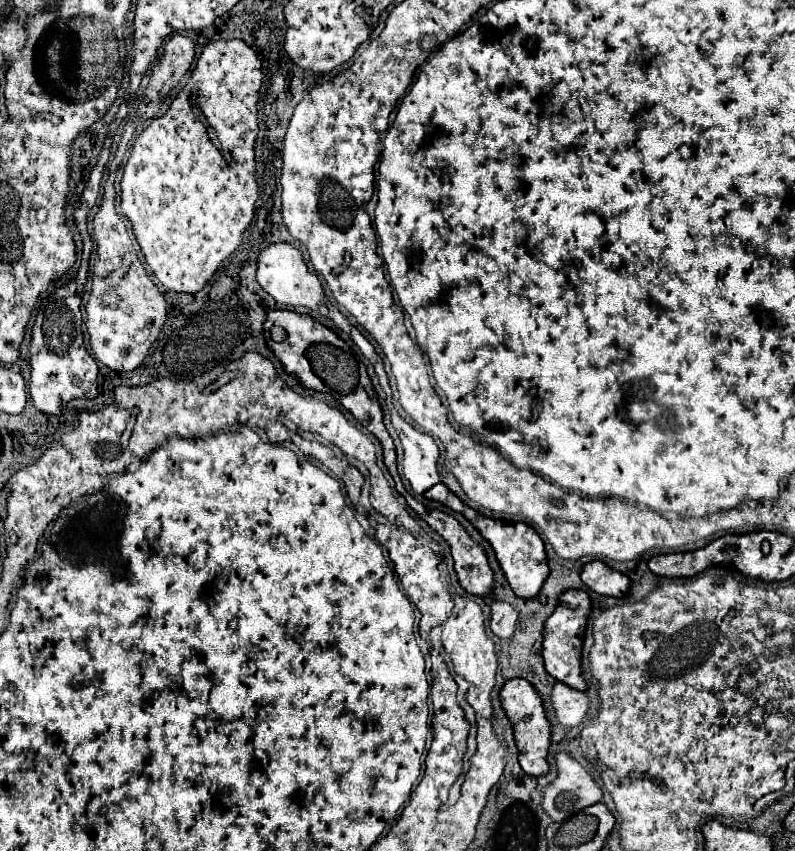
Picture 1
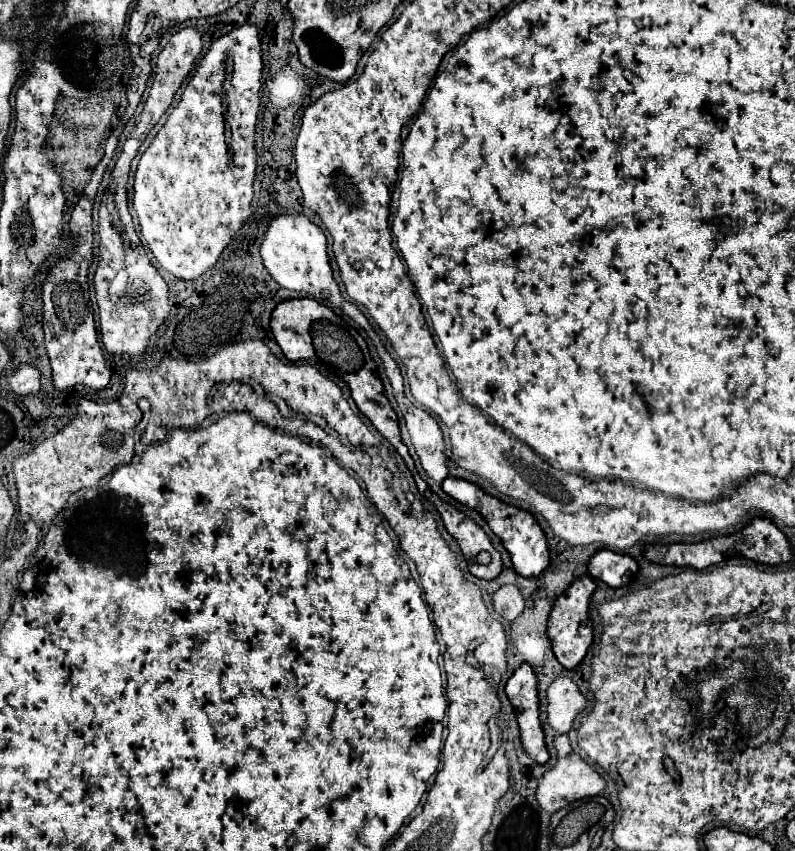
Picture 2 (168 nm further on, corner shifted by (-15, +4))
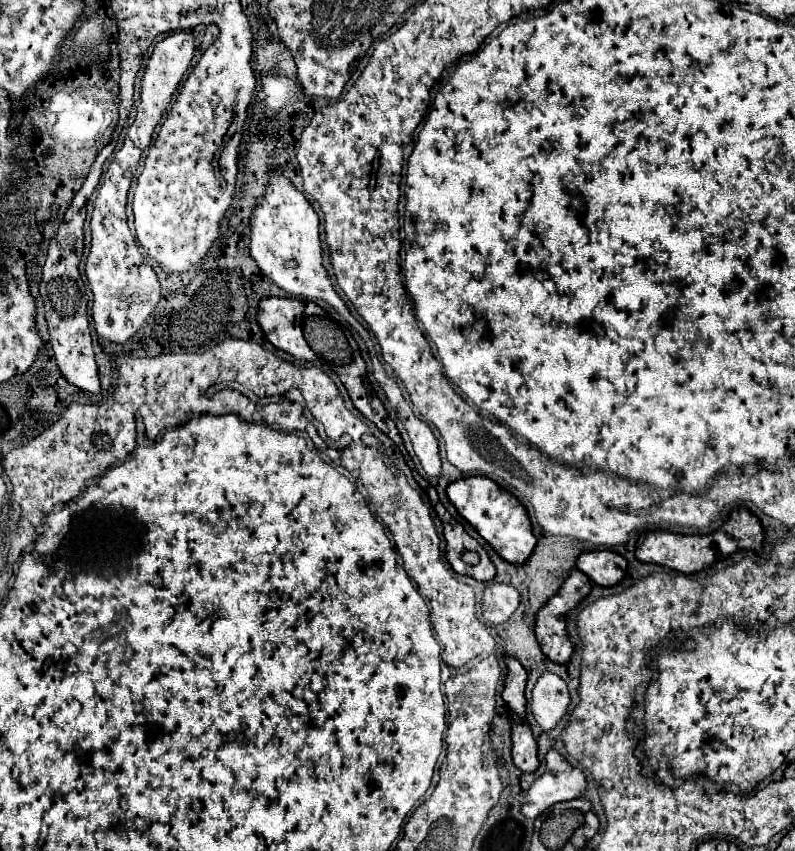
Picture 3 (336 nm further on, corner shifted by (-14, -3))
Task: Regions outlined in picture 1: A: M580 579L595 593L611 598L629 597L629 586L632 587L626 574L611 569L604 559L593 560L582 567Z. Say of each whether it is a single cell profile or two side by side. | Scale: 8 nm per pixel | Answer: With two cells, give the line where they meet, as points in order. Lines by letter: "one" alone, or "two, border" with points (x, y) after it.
A: one

